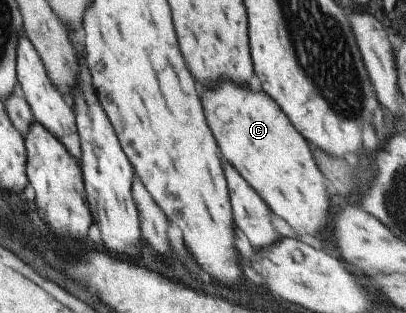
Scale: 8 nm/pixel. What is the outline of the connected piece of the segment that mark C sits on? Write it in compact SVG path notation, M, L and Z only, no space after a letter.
M219 83L213 89L205 89L201 95L205 119L221 155L263 203L287 223L289 233L295 231L297 235L321 237L327 231L331 191L328 187L323 189L323 175L317 169L305 139L297 135L287 117L277 111L277 105L267 95L251 93L251 89L233 83Z

